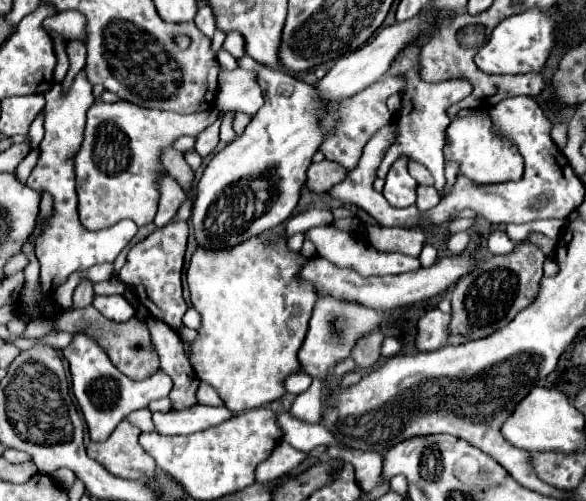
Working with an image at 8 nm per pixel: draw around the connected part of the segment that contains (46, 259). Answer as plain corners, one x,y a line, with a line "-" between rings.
83,72
77,74
73,86
65,96
61,96
61,86
51,86
51,90
45,94
45,136
39,144
39,160
27,178
27,186
39,194
47,192
53,198
53,210
51,214
39,222
41,234
35,240
35,254
41,264
39,282
43,298
37,304
25,304
19,302
17,312
19,318
27,324
37,318
55,320
61,314
59,302
55,300
55,290
67,282
67,278
73,272
87,270
95,264
113,262
117,254
129,244
129,240
137,232
137,224
131,220
119,220
117,224
103,228
103,230
87,230
77,216
77,192
75,192
75,156
83,142
83,130
85,130
85,114
95,102
91,94
89,82
83,78

